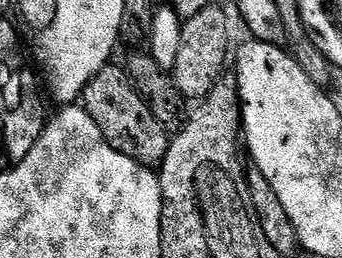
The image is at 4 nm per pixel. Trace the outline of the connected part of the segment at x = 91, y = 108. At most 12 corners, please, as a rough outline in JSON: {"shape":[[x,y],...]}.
{"shape":[[120,66],[83,106],[116,151],[160,168],[170,132]]}

